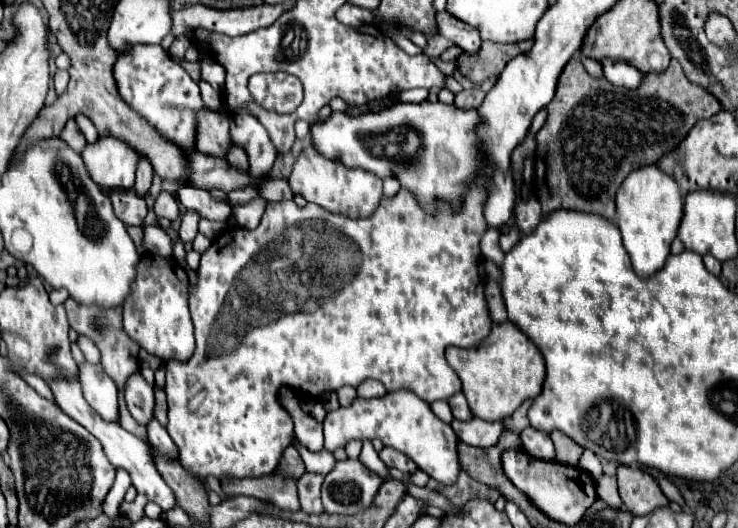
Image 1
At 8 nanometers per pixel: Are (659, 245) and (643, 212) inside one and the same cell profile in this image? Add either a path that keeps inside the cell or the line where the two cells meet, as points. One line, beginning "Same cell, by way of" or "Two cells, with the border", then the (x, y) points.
Same cell, by way of (654, 234)

